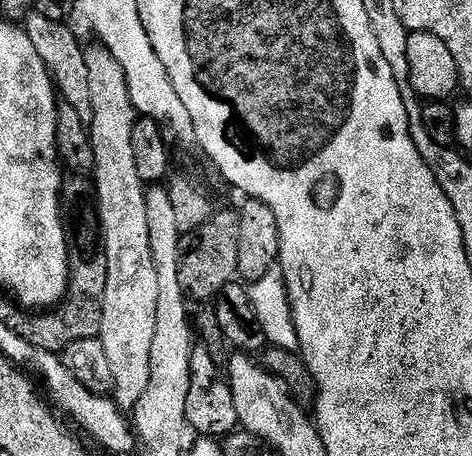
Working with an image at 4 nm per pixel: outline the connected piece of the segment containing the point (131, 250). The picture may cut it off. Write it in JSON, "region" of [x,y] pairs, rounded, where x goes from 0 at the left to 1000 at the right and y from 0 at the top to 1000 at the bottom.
{"region":[[[212,96],[191,99],[180,114],[180,138],[184,175],[193,175],[184,232],[193,261],[189,296],[201,325],[195,377],[201,458],[227,544],[227,632],[210,739],[218,763],[227,763],[227,792],[235,798],[235,871],[258,901],[278,904],[294,886],[294,868],[303,868],[320,829],[320,754],[328,746],[328,684],[337,675],[337,605],[328,596],[320,518],[311,509],[311,408],[294,395],[286,325],[278,316],[294,252],[278,228],[269,167],[231,110]]]}

